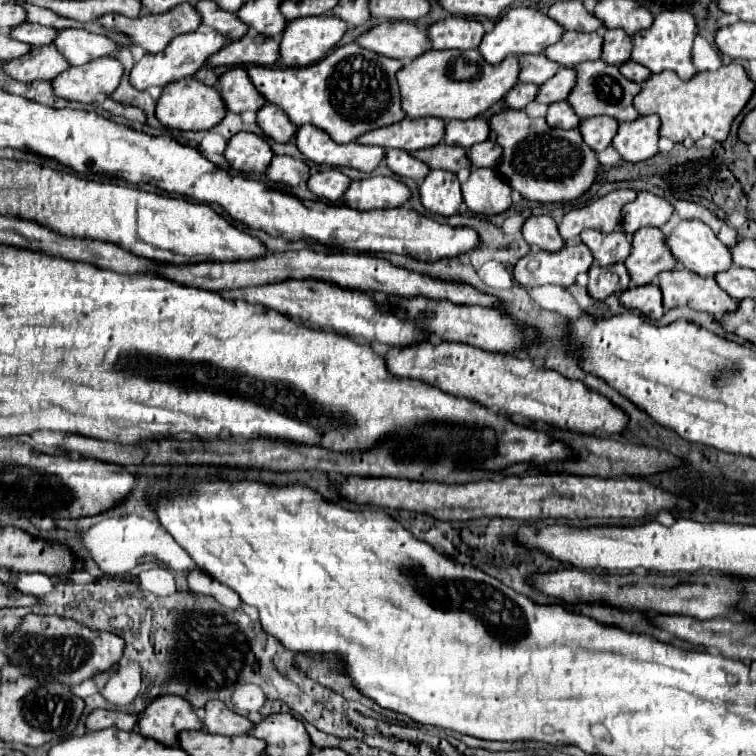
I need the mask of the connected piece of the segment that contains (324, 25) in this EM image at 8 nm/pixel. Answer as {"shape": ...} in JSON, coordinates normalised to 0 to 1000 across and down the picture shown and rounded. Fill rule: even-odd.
{"shape":[[[407,21],[381,29],[370,56],[376,87],[407,87],[426,79],[455,48],[460,32],[444,21]]]}

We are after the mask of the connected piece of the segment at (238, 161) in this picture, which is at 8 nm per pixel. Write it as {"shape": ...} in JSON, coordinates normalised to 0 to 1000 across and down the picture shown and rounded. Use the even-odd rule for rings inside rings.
{"shape":[[[315,175],[312,180],[304,183],[296,206],[307,225],[331,230],[331,228],[352,228],[362,201],[347,180]]]}

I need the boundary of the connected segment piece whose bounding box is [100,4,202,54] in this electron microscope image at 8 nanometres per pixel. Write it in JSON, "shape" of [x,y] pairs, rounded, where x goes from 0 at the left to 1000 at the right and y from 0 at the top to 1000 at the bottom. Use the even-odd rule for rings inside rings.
{"shape":[[[238,5],[238,8],[228,11],[228,16],[217,16],[217,19],[206,19],[206,21],[196,19],[196,21],[185,21],[185,24],[169,24],[169,21],[161,21],[161,19],[140,19],[140,21],[132,24],[132,29],[143,42],[167,45],[180,61],[188,61],[198,71],[214,69],[233,48],[257,42],[267,32],[265,19],[259,16],[259,11],[254,5]]]}

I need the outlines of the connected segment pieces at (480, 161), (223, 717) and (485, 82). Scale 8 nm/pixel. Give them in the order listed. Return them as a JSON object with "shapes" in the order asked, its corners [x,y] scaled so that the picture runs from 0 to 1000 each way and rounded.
{"shapes":[[[[648,185],[630,190],[619,198],[619,206],[630,222],[656,222],[664,206],[664,196]]],[[[280,926],[272,931],[272,950],[267,955],[270,955],[270,966],[296,974],[328,971],[328,966],[336,960],[331,950],[317,947],[310,939],[299,937],[299,931],[291,926]]],[[[566,66],[556,77],[545,79],[537,85],[526,98],[526,111],[529,111],[529,127],[532,127],[532,146],[537,148],[540,156],[561,156],[561,153],[577,153],[585,159],[619,159],[640,151],[651,138],[661,135],[685,108],[685,74],[669,74],[664,85],[646,85],[632,66]]]]}

